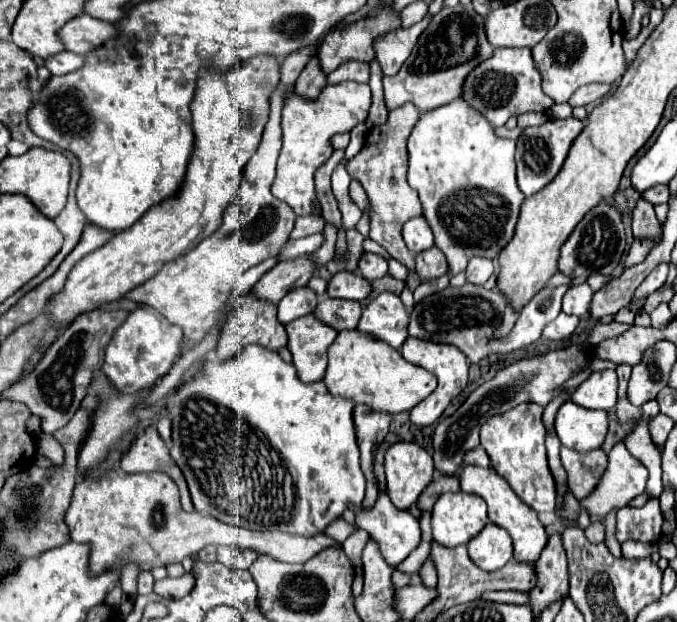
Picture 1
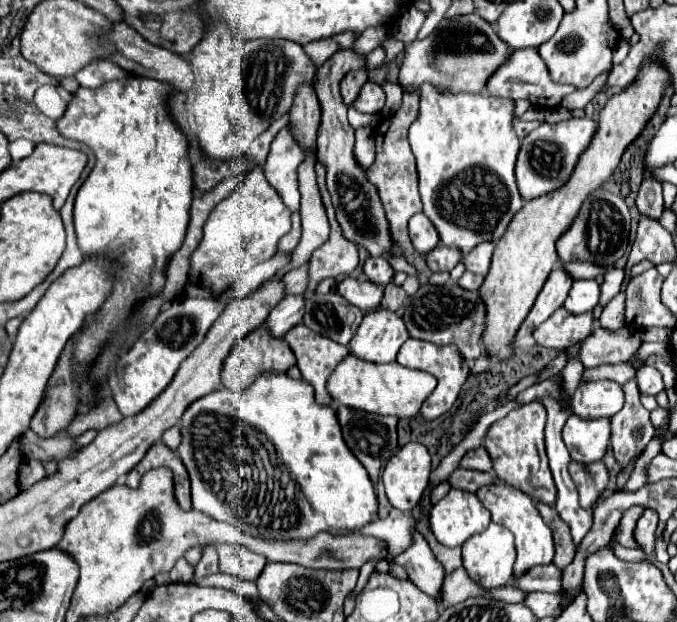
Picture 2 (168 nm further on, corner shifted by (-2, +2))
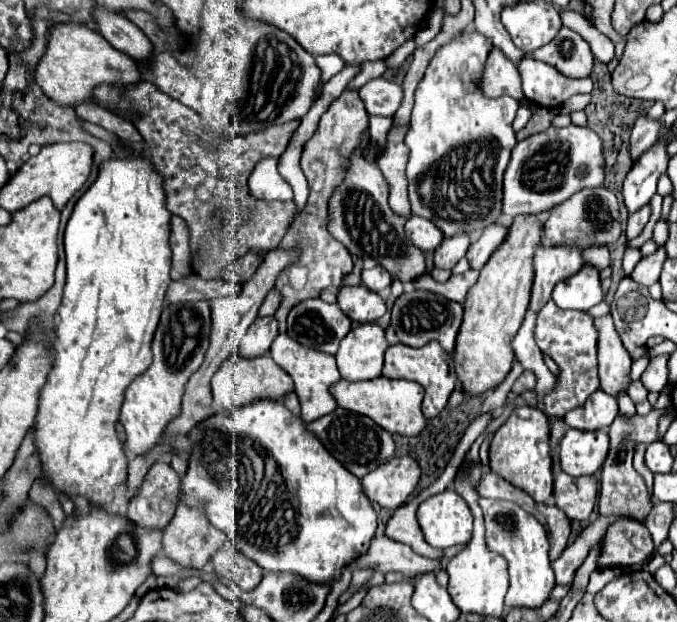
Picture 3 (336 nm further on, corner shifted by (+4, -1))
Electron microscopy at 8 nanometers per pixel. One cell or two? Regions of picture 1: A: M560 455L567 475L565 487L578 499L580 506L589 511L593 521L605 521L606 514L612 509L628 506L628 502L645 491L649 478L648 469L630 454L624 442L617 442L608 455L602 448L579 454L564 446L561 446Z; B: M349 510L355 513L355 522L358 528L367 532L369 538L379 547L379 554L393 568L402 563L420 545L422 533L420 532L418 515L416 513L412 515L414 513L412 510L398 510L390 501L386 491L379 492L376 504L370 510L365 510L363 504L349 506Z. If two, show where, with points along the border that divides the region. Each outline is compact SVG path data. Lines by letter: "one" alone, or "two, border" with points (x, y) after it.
A: two, border (607, 455), (607, 465), (601, 474), (601, 478), (593, 490), (580, 501)
B: one

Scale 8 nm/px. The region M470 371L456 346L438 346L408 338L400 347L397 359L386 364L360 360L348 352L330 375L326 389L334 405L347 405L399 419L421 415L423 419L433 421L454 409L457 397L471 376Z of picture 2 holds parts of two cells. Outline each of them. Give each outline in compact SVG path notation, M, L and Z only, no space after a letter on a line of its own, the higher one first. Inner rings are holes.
M408 338L400 347L395 361L398 361L400 365L428 372L436 377L437 386L424 401L419 412L419 415L427 421L436 420L449 410L454 409L457 397L471 376L471 369L463 362L463 356L461 356L459 349L453 345L438 346L434 343L421 341L421 339Z
M348 352L330 375L326 389L334 405L347 405L368 413L407 419L419 415L422 404L436 386L436 377L428 372L400 365L398 361L373 364Z

